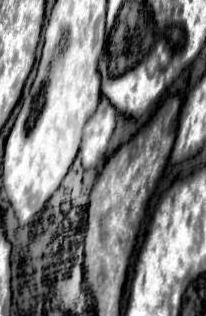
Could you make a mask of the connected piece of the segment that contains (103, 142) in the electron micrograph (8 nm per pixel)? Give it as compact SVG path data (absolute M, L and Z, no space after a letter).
M102 98L96 114L88 120L84 128L80 158L86 170L96 168L98 162L106 158L106 150L108 150L114 126L116 126L116 110L114 106L110 106L106 98Z

